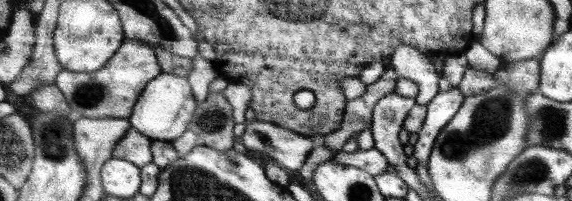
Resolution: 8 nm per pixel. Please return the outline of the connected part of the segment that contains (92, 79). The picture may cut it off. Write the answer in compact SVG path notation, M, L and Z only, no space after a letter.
M126 40L117 54L96 72L81 73L63 70L55 80L70 107L69 119L74 123L81 118L130 118L137 100L150 81L160 76L160 65L154 51L141 40Z

